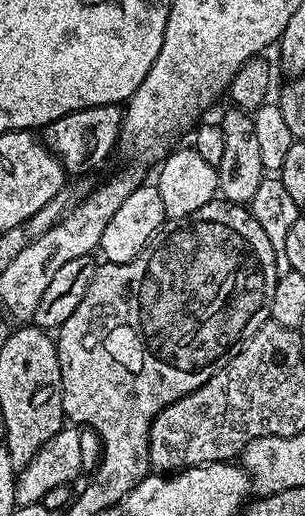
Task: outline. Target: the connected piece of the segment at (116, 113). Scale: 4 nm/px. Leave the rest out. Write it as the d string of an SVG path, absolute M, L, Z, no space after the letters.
M105 104L104 106L92 106L84 110L76 110L72 114L64 114L64 118L56 118L56 122L47 124L41 129L40 139L46 148L57 160L61 160L62 167L71 177L82 176L85 172L90 172L93 168L98 168L110 154L114 154L117 144L118 135L122 129L123 109L117 104Z

